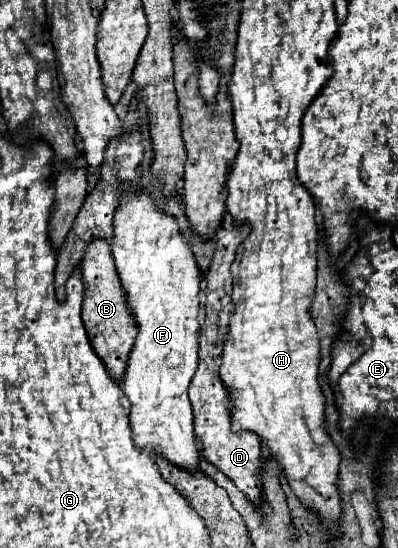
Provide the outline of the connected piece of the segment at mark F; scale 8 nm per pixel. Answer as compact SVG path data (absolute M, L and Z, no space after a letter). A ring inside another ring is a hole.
M137 189L137 191L125 191L121 193L121 205L115 213L113 223L113 257L115 265L121 277L121 283L127 291L127 305L131 307L131 313L137 319L139 335L135 341L135 347L131 351L125 379L121 383L121 389L131 401L131 415L129 425L133 431L135 447L145 449L149 455L161 455L165 461L173 463L175 467L181 467L185 471L199 471L199 445L193 433L193 411L187 397L189 383L197 371L199 363L199 285L201 285L201 269L195 263L195 257L179 233L179 225L173 217L161 213L153 199Z

